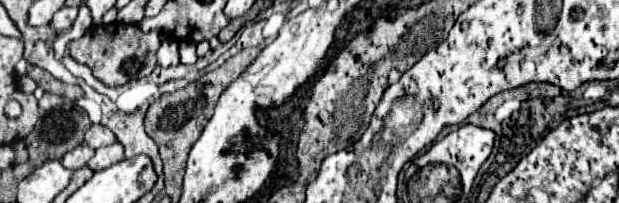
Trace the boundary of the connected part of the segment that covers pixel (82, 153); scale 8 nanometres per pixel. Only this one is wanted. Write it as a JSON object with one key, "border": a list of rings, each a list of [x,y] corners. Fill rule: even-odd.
{"border":[[[80,144],[80,146],[74,148],[72,152],[64,154],[60,162],[62,162],[62,166],[68,168],[68,170],[78,170],[78,168],[86,166],[86,162],[88,162],[92,156],[94,156],[94,150],[92,150],[90,146],[86,146],[86,144]]]}

